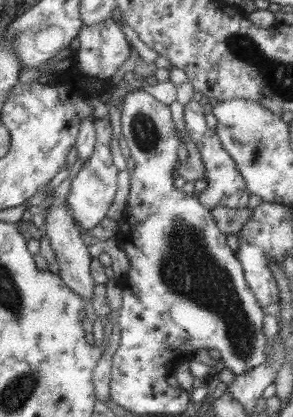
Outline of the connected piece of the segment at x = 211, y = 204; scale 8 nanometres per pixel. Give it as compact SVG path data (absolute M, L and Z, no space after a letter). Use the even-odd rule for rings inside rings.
M192 99L184 105L184 120L186 120L186 130L189 140L198 148L201 160L204 164L204 178L208 181L208 186L198 194L198 200L206 209L214 209L216 206L226 206L235 209L241 209L248 206L248 199L251 194L246 188L246 182L242 175L236 170L236 162L230 157L230 154L224 149L220 137L216 131L208 127L205 113L208 106L204 106L198 101Z

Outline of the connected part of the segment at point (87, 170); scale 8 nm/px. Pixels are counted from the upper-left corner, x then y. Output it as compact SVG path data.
M95 119L93 121L96 135L96 144L94 153L86 162L86 165L80 168L76 177L72 179L71 189L66 201L71 206L71 215L78 221L81 230L93 229L103 218L106 218L106 212L112 206L112 200L118 190L116 179L118 178L118 168L113 164L111 156L110 142L112 142L112 125L106 119Z

